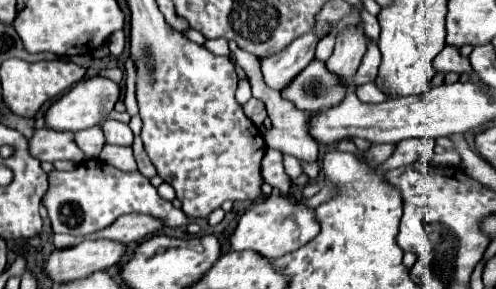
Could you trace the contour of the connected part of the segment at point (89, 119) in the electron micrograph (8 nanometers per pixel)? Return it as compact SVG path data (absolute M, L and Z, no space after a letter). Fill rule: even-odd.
M90 77L90 79L82 79L80 83L76 83L62 99L58 99L48 111L46 111L46 127L52 127L56 131L80 131L86 127L94 127L98 125L104 117L110 115L110 111L114 109L118 97L120 97L120 83L108 79L108 77Z

